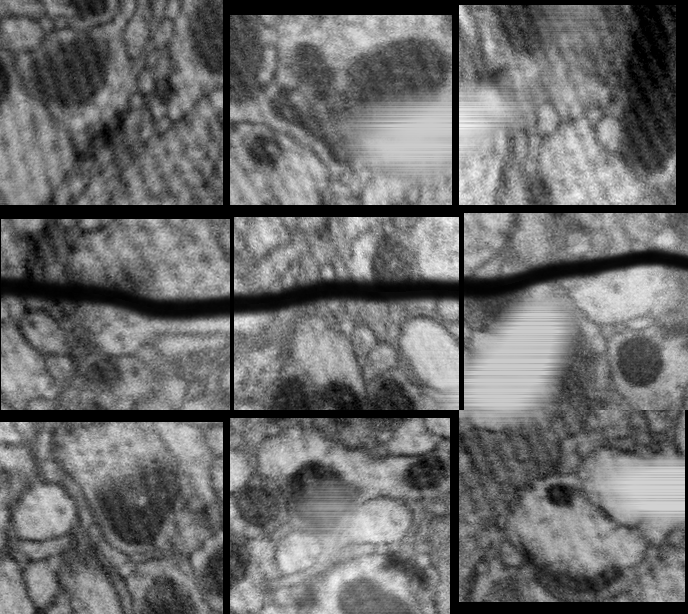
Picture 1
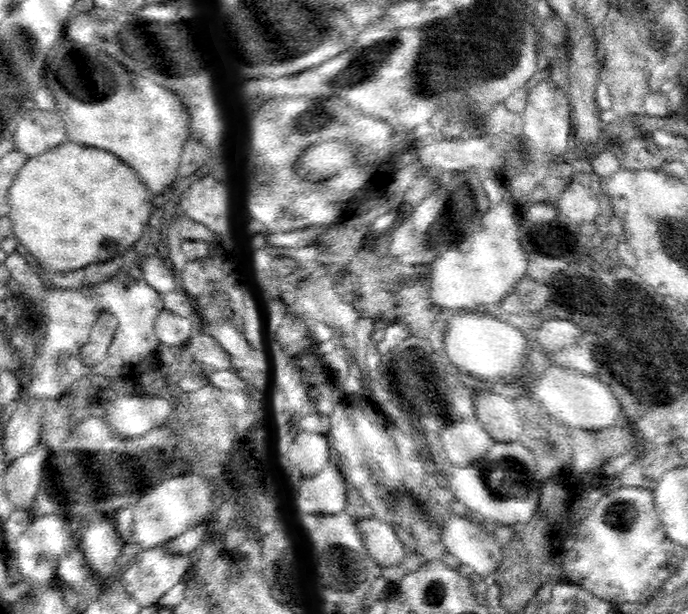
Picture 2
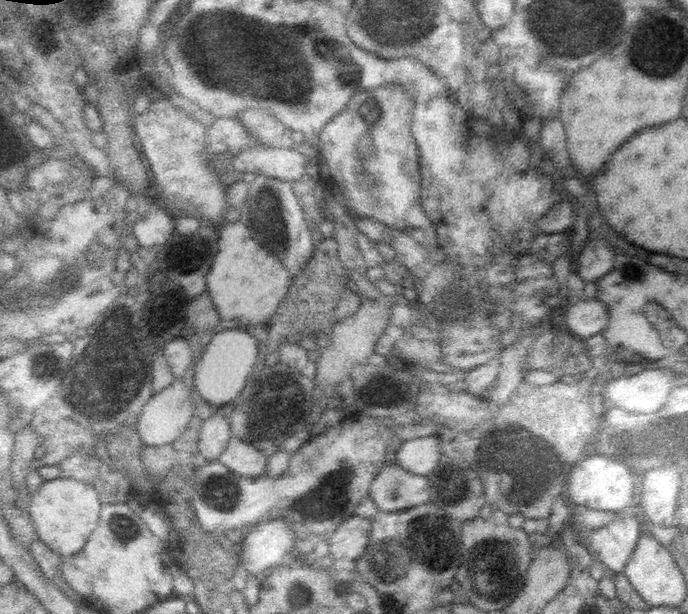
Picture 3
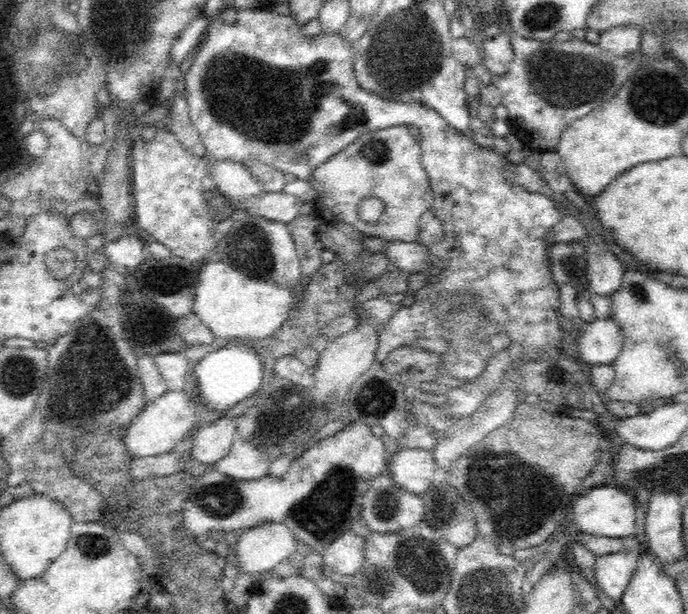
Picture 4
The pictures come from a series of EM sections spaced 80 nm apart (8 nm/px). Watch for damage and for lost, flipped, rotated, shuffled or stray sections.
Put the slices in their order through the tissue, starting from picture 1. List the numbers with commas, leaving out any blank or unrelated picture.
1, 4, 3, 2

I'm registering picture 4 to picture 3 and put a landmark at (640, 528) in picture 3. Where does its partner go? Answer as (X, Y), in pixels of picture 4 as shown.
(642, 557)

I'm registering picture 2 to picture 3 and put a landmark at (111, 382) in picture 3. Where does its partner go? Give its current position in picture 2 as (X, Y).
(644, 360)

